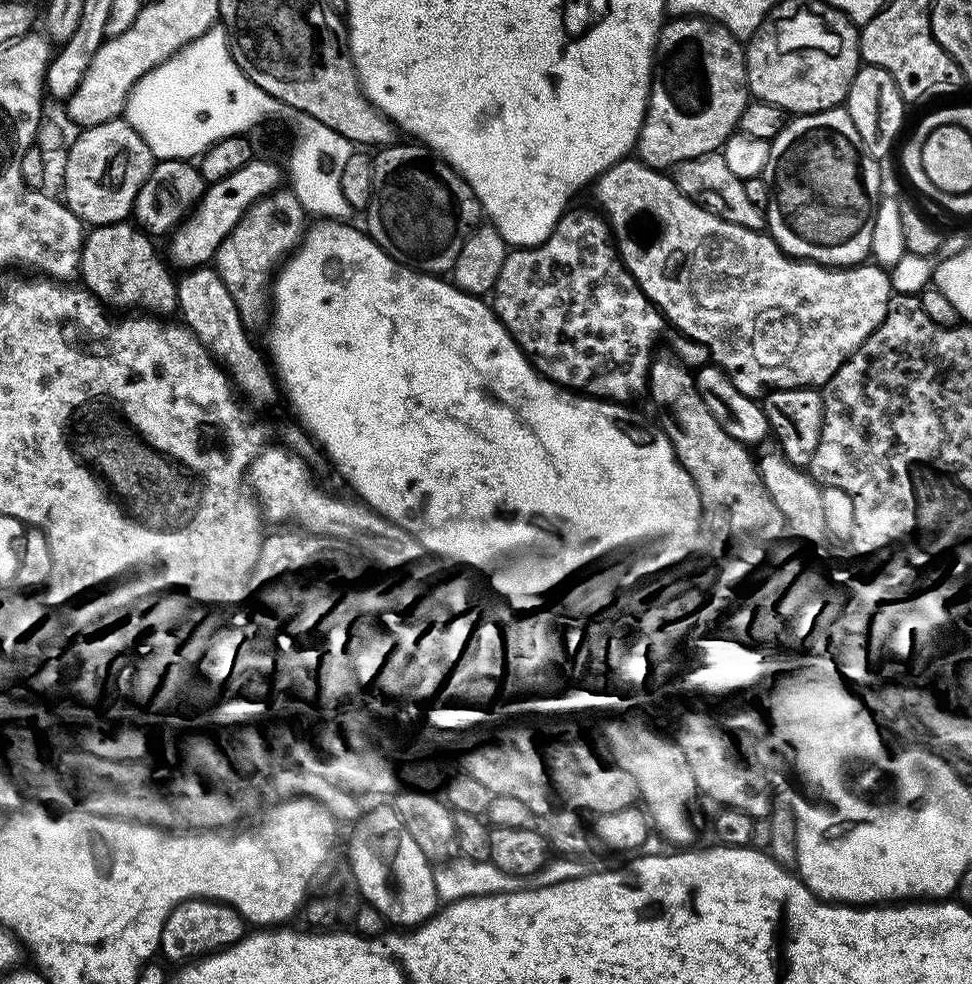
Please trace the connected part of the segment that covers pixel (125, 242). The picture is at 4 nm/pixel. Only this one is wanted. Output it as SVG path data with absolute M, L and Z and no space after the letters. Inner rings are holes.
M135 223L101 224L85 235L80 251L79 279L83 287L109 309L139 310L156 318L168 318L177 311L176 283L168 274L169 265L156 257L156 248L147 232Z

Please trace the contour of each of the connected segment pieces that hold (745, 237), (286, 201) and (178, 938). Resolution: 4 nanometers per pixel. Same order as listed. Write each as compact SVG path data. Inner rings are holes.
M625 158L607 168L605 172L596 177L595 188L596 200L600 203L601 208L599 211L602 213L603 219L610 222L610 236L614 241L620 261L624 263L624 269L633 276L637 286L647 294L649 300L663 312L665 321L671 327L673 324L687 339L696 340L708 348L709 357L732 377L738 390L751 393L753 391L752 384L761 384L764 390L827 385L828 379L860 349L862 342L866 342L866 338L870 338L870 334L874 334L876 327L886 318L888 304L894 295L892 278L885 269L875 262L865 262L846 268L834 268L823 264L814 264L810 260L797 260L784 253L776 245L771 235L755 228L743 228L737 224L731 224L710 214L705 208L698 206L690 198L686 198L686 194L679 192L671 175L648 167L639 158Z
M277 190L254 202L254 206L242 214L238 226L226 234L222 246L218 246L214 267L232 295L245 328L263 329L269 323L270 289L274 283L274 273L296 251L306 231L304 220L306 213L296 195L290 190Z
M187 900L178 905L166 920L159 955L165 956L175 966L187 966L237 944L245 935L246 922L229 904L222 904L218 900Z

